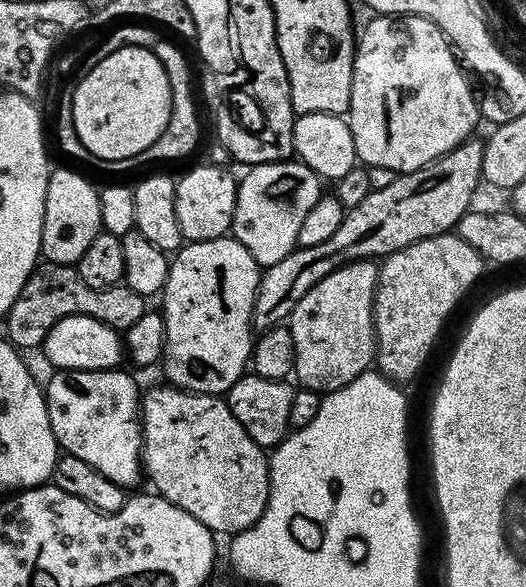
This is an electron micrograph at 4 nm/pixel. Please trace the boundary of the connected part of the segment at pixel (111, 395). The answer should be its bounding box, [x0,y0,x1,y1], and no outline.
[43,370,142,488]

